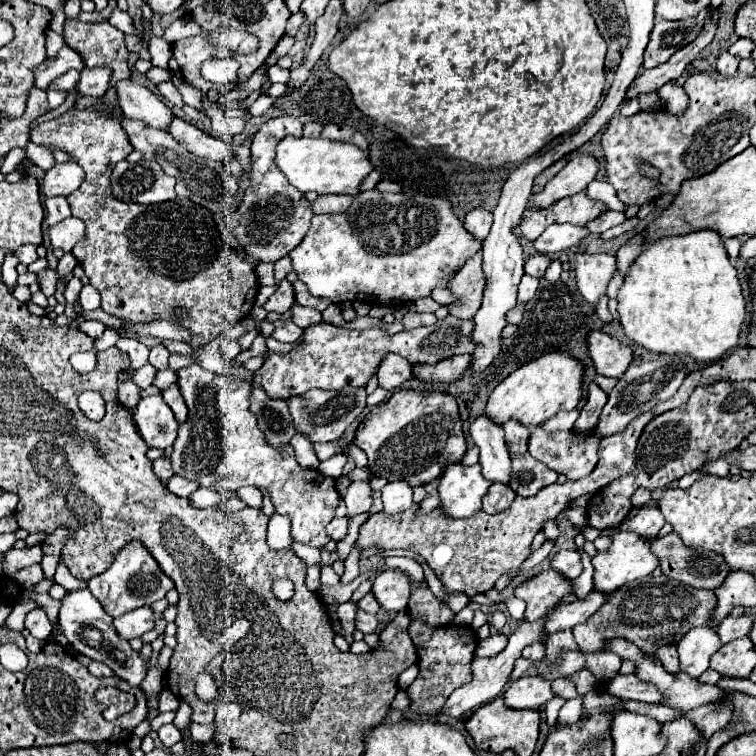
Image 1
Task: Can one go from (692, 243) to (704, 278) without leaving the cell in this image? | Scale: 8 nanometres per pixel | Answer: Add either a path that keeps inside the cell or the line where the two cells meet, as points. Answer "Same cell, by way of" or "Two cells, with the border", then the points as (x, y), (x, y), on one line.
Same cell, by way of (696, 261)

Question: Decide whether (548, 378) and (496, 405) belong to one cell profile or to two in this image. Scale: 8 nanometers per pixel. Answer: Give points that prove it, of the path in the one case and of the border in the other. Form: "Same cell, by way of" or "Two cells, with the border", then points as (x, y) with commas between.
Same cell, by way of (522, 388)

